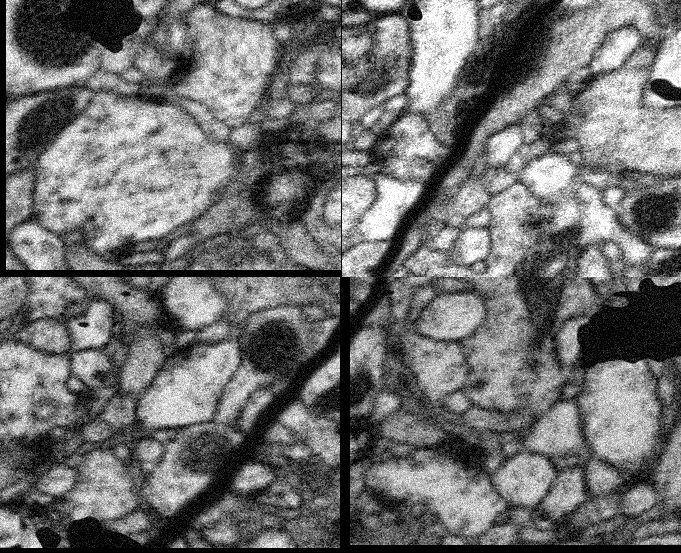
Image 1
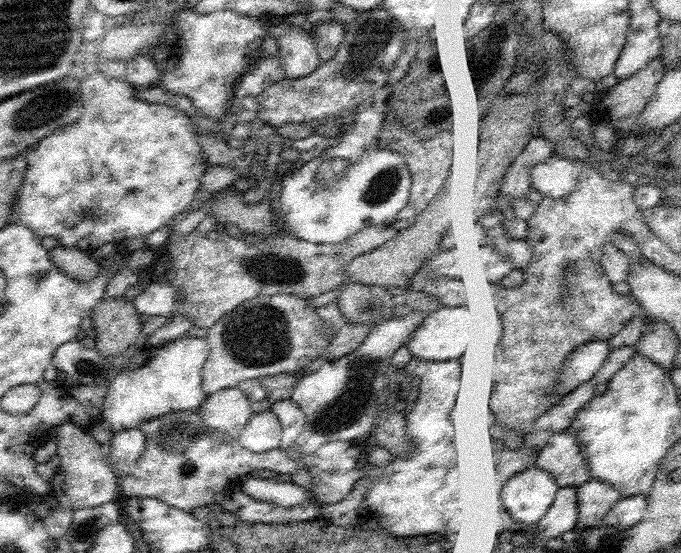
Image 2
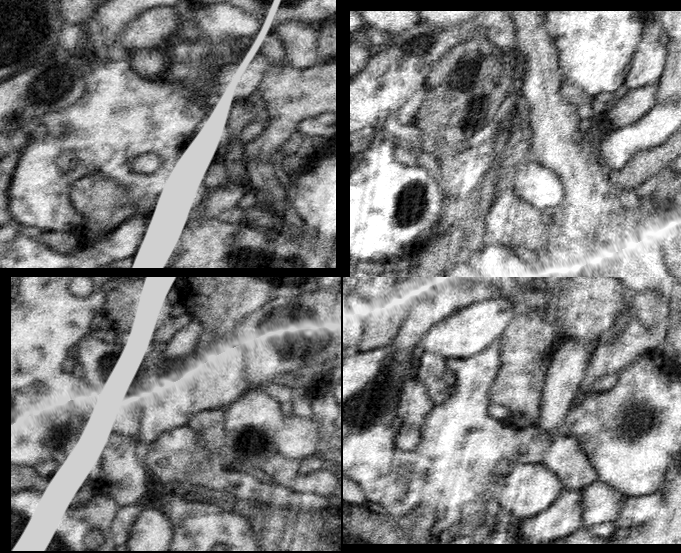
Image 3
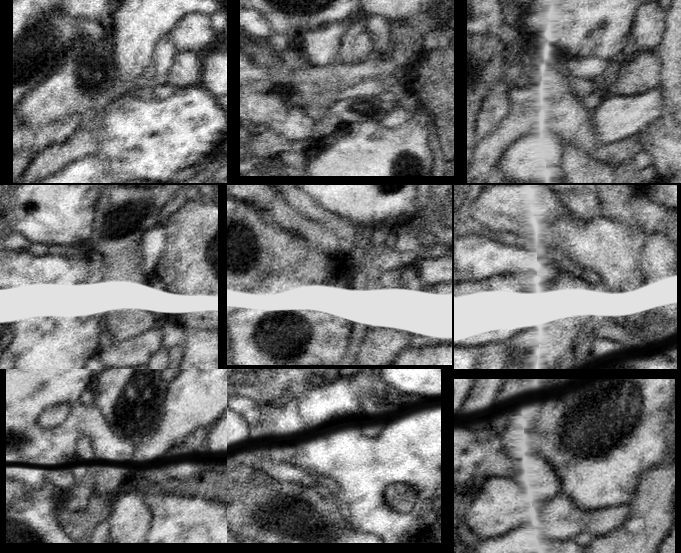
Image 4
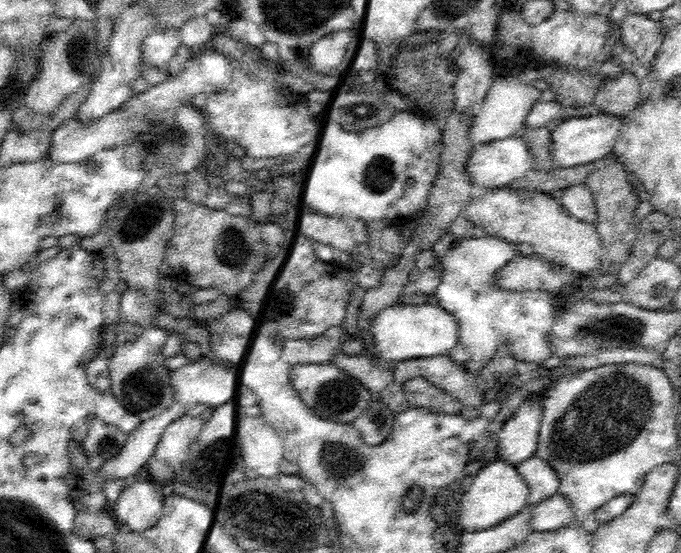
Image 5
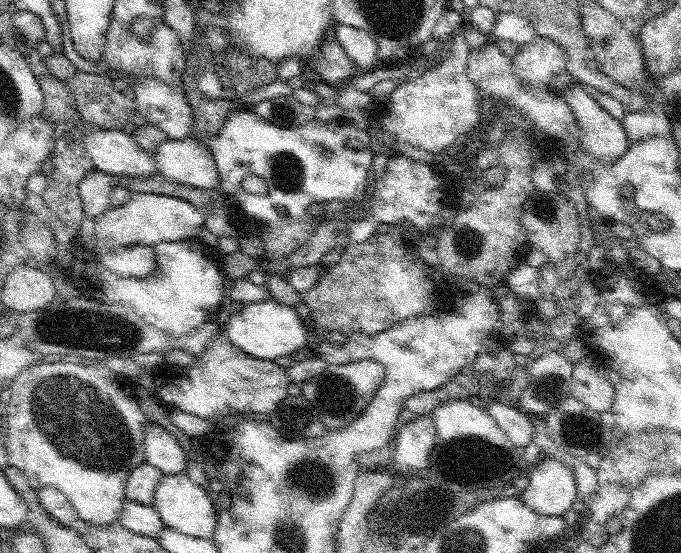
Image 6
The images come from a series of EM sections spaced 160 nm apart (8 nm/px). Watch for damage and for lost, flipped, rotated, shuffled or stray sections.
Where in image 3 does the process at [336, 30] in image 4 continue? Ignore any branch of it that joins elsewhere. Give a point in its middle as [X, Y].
[300, 41]

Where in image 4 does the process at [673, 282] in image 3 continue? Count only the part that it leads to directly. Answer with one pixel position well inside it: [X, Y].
[613, 250]

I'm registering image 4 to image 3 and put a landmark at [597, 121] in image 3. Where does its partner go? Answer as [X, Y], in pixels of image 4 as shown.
[601, 90]

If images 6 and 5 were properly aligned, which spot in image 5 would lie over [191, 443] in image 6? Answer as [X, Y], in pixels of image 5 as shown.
[482, 441]

